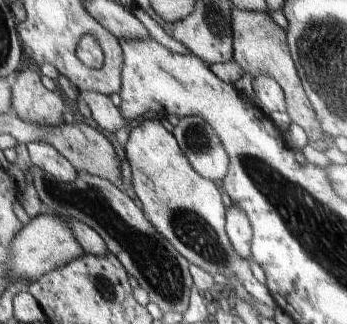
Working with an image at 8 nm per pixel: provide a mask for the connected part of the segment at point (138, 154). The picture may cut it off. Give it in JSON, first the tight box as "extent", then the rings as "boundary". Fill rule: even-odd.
{"extent":[124,118,279,307],"boundary":[[[161,118],[154,120],[144,119],[130,133],[127,145],[124,147],[127,153],[127,159],[131,165],[132,183],[136,193],[136,200],[144,208],[151,223],[181,252],[190,263],[206,270],[211,275],[221,274],[226,278],[239,278],[246,291],[255,296],[262,306],[277,307],[279,306],[270,289],[259,279],[255,279],[253,269],[251,269],[251,259],[241,257],[236,249],[232,247],[232,241],[228,236],[227,217],[228,208],[223,203],[223,195],[217,189],[218,183],[204,178],[197,173],[196,168],[192,166],[188,155],[185,155],[177,141],[174,132],[167,131],[165,125],[161,123]]]}

